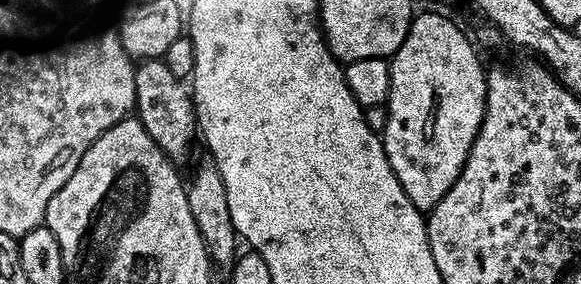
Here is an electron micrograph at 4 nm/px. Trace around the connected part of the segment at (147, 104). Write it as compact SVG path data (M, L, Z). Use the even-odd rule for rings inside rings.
M147 59L136 67L135 114L140 123L150 133L150 137L168 154L169 159L181 161L192 151L192 142L198 139L196 104L185 80L170 73L164 59Z

